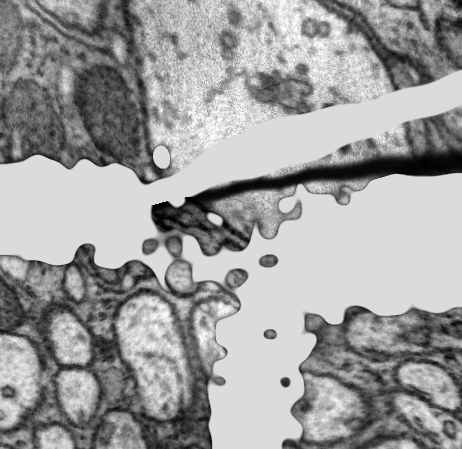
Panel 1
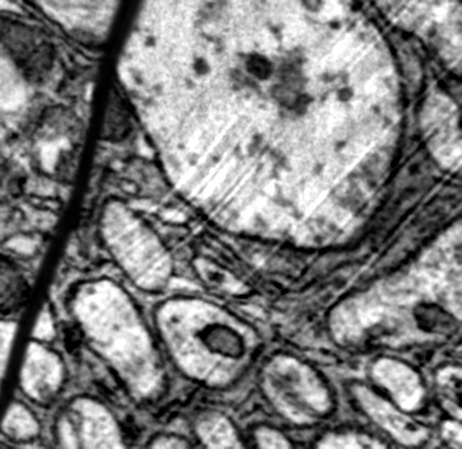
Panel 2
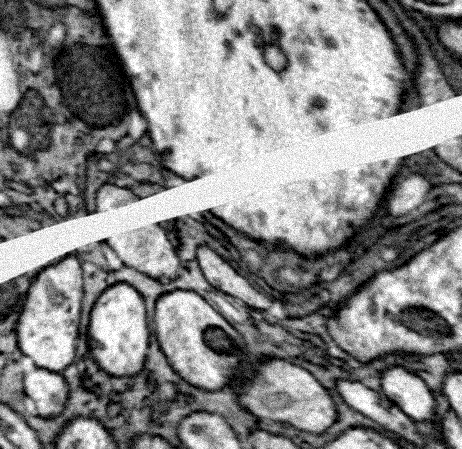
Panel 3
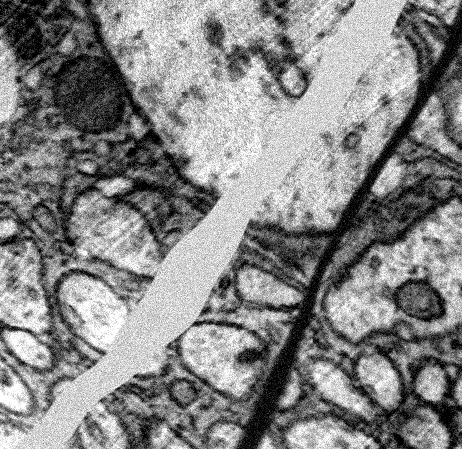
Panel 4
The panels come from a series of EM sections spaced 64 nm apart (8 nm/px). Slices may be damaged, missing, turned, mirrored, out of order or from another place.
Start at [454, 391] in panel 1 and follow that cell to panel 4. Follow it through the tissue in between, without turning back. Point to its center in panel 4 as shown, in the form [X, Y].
[378, 379]

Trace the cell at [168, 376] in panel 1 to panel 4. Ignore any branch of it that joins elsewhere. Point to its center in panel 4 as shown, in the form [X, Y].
[108, 319]

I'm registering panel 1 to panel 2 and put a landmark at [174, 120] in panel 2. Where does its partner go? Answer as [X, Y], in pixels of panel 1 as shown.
[181, 136]

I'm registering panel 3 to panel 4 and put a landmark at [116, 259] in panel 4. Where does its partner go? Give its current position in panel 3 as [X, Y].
[136, 259]

